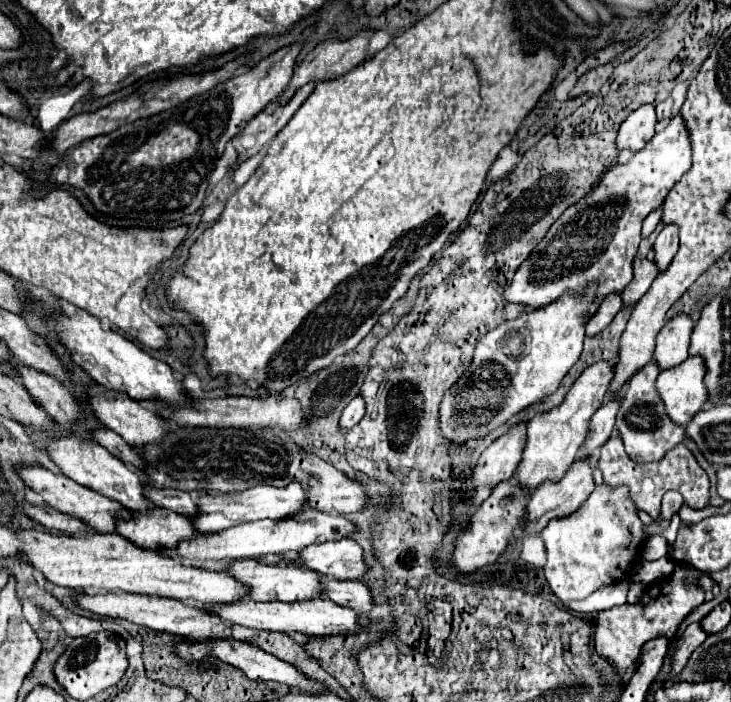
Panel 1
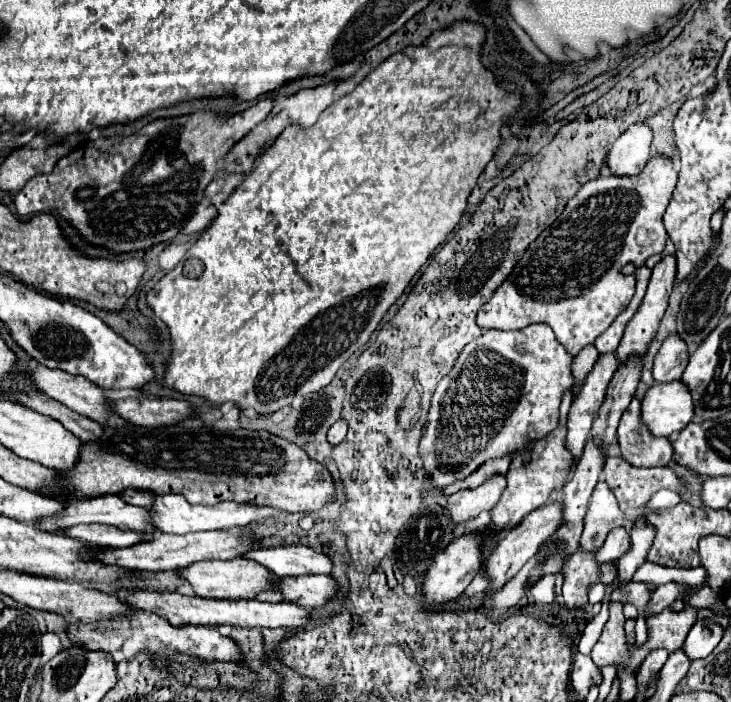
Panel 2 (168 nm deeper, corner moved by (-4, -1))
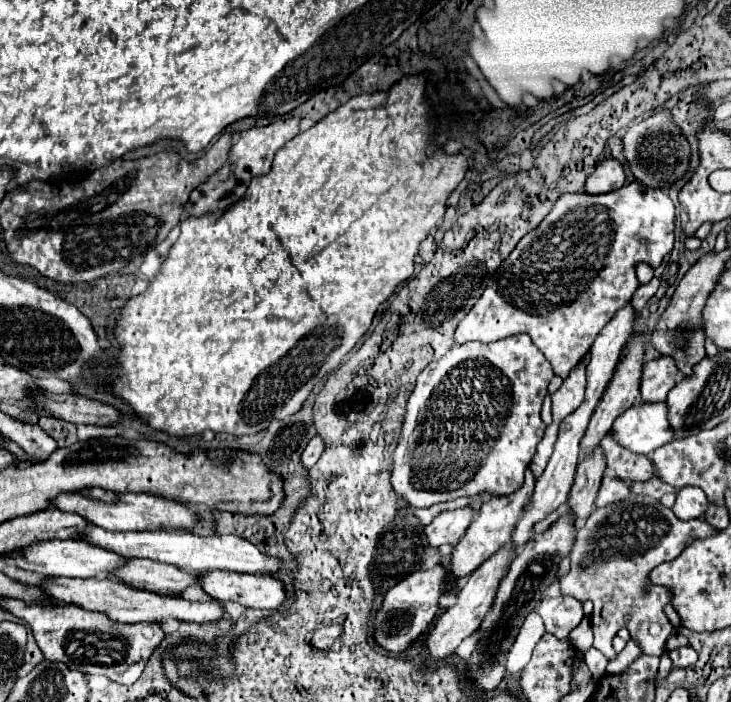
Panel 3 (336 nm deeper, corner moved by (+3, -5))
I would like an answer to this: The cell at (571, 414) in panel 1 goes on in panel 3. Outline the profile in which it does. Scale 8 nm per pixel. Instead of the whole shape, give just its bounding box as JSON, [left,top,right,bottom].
[451,470,535,578]

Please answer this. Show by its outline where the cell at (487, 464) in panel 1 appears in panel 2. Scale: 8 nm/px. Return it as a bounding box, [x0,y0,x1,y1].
[446,476,504,524]

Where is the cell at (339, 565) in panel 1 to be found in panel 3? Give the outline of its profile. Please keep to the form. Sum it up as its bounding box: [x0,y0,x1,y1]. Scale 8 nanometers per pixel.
[81,526,281,574]

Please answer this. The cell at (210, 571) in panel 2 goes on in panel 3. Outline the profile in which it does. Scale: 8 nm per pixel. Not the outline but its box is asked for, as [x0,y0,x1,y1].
[113,558,197,596]

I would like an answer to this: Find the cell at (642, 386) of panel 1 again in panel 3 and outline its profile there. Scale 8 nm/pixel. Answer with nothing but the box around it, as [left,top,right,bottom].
[601,430,655,482]

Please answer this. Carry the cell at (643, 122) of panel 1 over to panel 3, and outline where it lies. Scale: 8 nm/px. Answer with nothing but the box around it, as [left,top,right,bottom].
[585,156,625,194]

